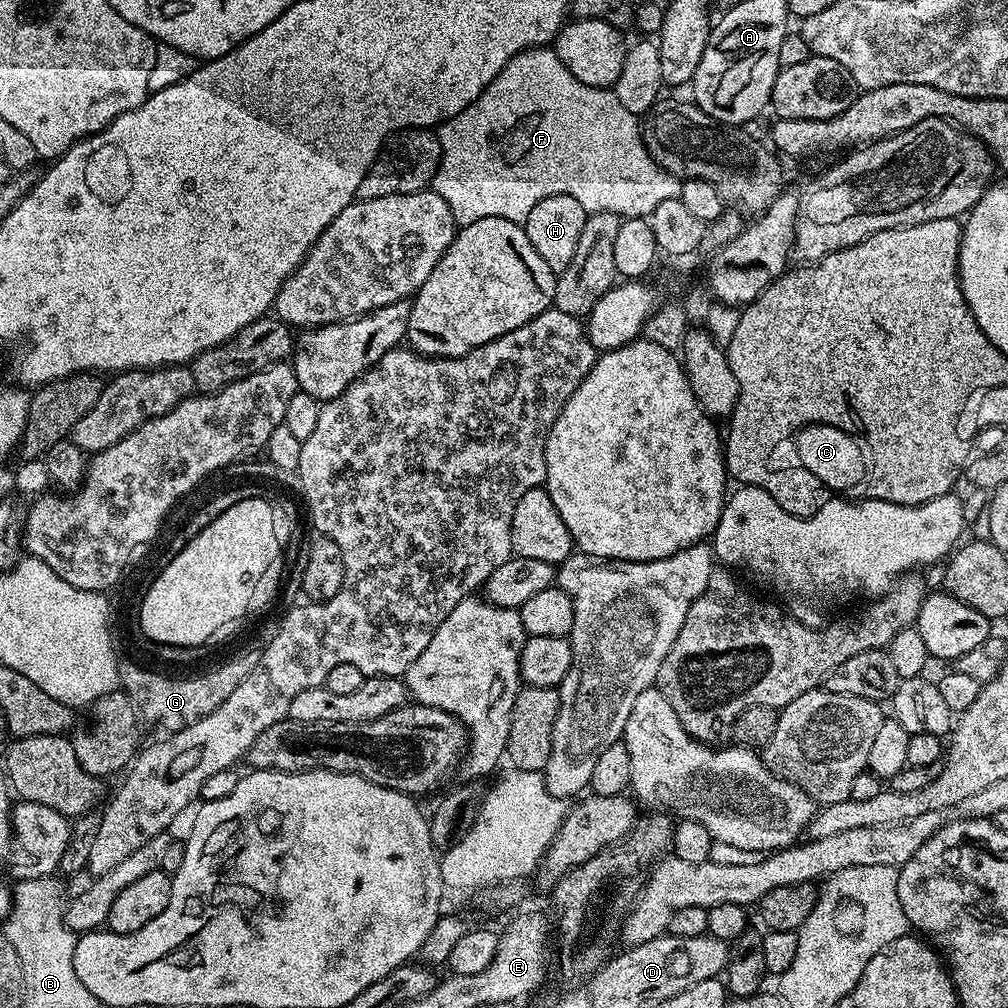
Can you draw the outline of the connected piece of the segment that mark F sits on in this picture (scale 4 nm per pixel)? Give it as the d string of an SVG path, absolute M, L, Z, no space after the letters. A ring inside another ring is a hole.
M537 46L529 48L526 52L519 52L506 66L502 66L500 73L491 80L486 86L486 90L462 114L454 114L454 118L445 120L439 125L438 135L440 138L440 165L436 171L436 177L432 179L430 188L450 206L450 214L454 214L457 225L460 228L470 226L470 222L478 222L478 218L506 218L510 222L523 225L524 219L542 202L542 198L550 198L554 194L570 194L588 211L594 212L612 212L621 218L647 218L652 215L654 206L659 206L661 202L666 202L666 198L680 199L680 177L672 176L670 173L661 169L660 165L652 161L652 156L648 152L648 147L644 145L642 135L642 124L637 113L626 110L622 102L618 102L615 91L607 88L595 88L586 86L562 66L562 62L557 58L555 51L548 46Z

